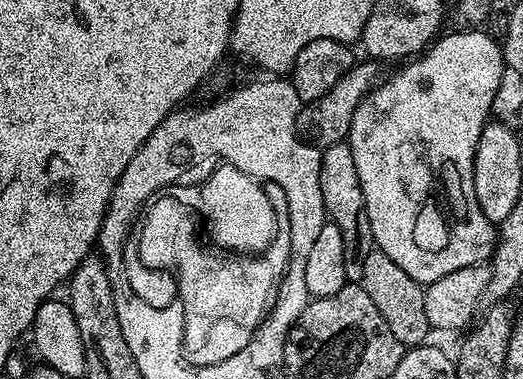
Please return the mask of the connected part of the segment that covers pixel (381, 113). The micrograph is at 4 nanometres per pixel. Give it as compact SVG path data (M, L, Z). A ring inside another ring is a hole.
M482 29L451 30L449 34L443 34L417 57L403 62L399 66L403 67L387 83L382 81L375 86L368 96L368 101L356 105L348 136L350 159L354 162L354 175L358 178L355 179L356 185L362 190L362 202L368 213L368 225L372 229L374 247L388 253L388 257L392 257L392 261L396 261L396 265L400 265L400 269L408 273L408 277L423 285L440 281L440 277L456 269L464 269L464 265L486 263L494 252L499 233L499 228L490 223L488 217L484 217L476 201L473 182L469 178L461 179L458 176L458 159L473 160L480 133L491 118L490 106L496 97L496 89L500 89L502 48L497 38L494 40L492 36L485 35ZM412 113L444 115L442 121L438 121L444 123L444 131L440 133L436 133L436 129L430 129L434 125L422 123L422 135L428 133L428 139L434 141L434 147L432 143L428 143L428 147L422 145L418 149L434 149L444 157L442 163L446 163L446 185L456 207L454 213L456 217L464 217L464 227L458 229L458 235L454 237L456 241L454 245L448 245L446 253L420 253L416 245L412 245L414 215L406 215L404 207L400 209L392 203L392 199L398 199L400 195L410 195L416 201L426 199L422 191L422 173L410 171L410 147L408 143L404 145L406 125L416 125L412 123Z

